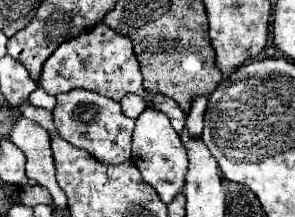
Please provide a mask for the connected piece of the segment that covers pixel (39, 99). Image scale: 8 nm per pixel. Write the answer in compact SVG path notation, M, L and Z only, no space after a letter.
M38 88L36 92L30 94L30 102L36 106L36 108L46 108L46 110L52 110L54 104L56 104L56 98L46 94L42 88Z

